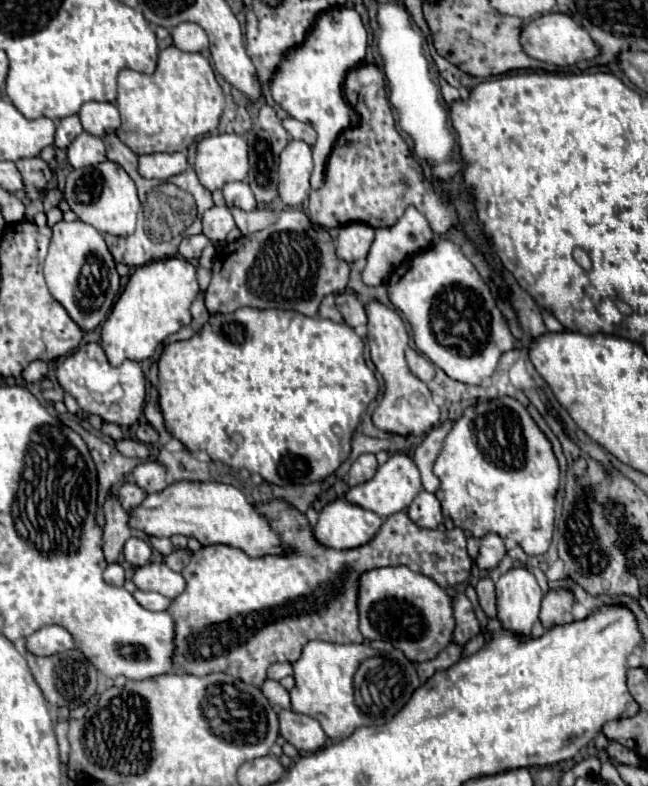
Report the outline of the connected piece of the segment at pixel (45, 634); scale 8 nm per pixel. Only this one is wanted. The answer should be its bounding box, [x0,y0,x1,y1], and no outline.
[26,625,74,657]

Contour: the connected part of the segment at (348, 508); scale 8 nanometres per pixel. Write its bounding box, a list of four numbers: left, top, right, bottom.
[314,499,384,549]

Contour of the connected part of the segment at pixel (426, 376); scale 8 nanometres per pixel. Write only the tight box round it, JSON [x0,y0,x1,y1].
[406,349,434,383]

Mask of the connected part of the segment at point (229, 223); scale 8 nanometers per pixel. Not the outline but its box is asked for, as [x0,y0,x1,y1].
[202,207,234,243]

